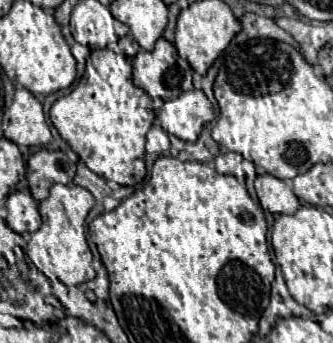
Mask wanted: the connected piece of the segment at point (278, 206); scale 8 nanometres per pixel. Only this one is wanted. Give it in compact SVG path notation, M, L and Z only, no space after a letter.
M262 174L256 178L254 186L258 201L265 211L292 214L300 206L300 200L292 192L292 184L288 180Z

